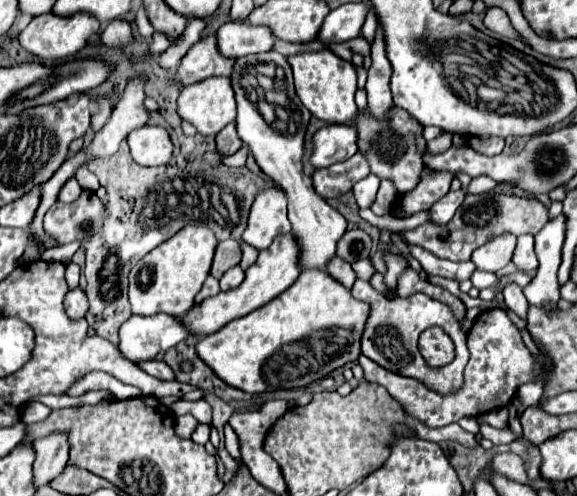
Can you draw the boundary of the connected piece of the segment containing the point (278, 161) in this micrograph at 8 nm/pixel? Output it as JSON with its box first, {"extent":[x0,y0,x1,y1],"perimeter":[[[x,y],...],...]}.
{"extent":[232,50,348,271],"perimeter":[[[271,50],[269,52],[258,53],[258,55],[248,55],[248,57],[238,57],[232,69],[232,87],[236,93],[236,103],[238,103],[238,119],[236,119],[236,127],[238,127],[238,137],[248,145],[248,149],[252,151],[256,163],[260,165],[260,169],[274,181],[278,183],[286,193],[288,193],[288,219],[292,223],[292,235],[296,237],[296,243],[300,247],[300,255],[298,255],[298,265],[302,271],[306,269],[322,269],[326,271],[328,263],[336,257],[336,245],[340,241],[340,237],[346,233],[348,221],[344,219],[344,215],[334,209],[326,199],[322,199],[320,195],[316,195],[314,187],[312,187],[312,179],[308,175],[302,175],[302,145],[304,145],[304,136],[306,133],[310,112],[300,106],[299,112],[302,121],[294,135],[282,135],[278,129],[274,129],[272,125],[268,125],[262,117],[262,113],[248,101],[246,91],[240,85],[240,77],[242,77],[242,69],[246,69],[248,65],[256,65],[256,63],[273,63],[277,67],[281,67],[285,75],[285,85],[288,89],[288,96],[296,96],[293,84],[293,73],[286,61],[284,55]]]}

